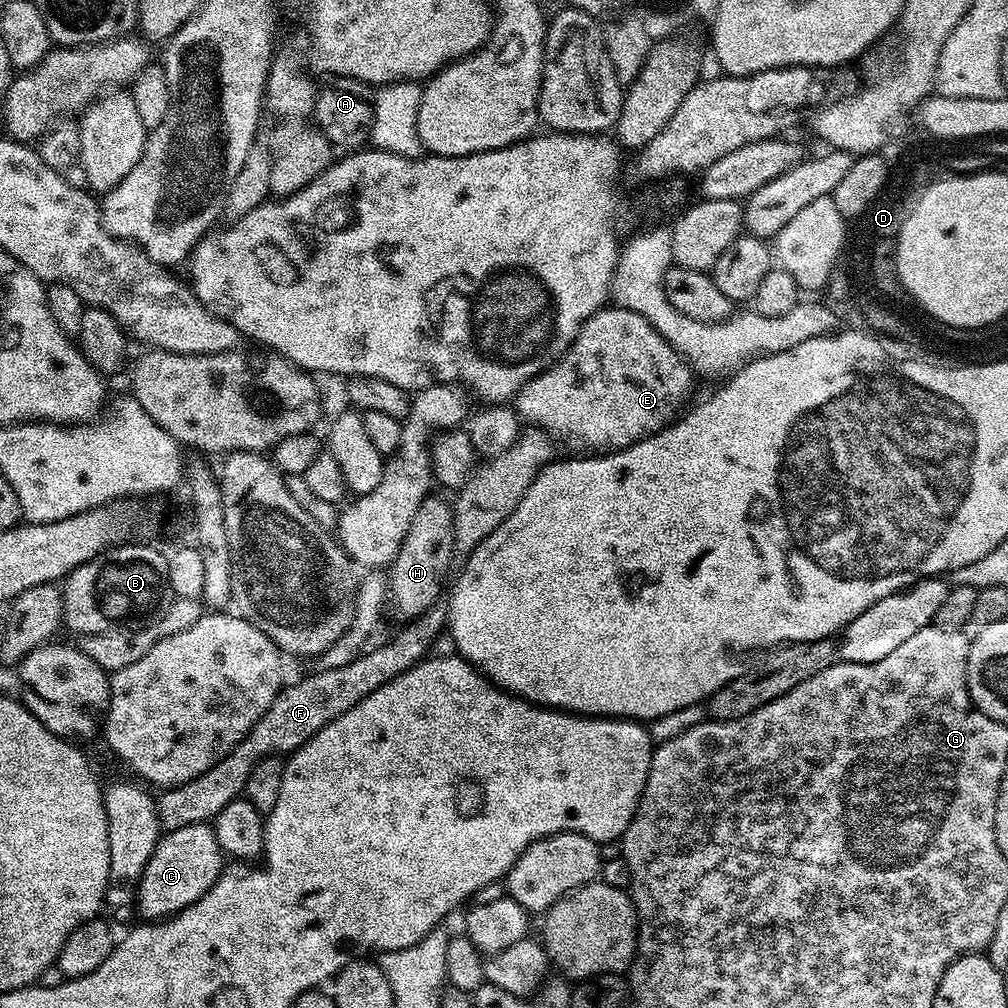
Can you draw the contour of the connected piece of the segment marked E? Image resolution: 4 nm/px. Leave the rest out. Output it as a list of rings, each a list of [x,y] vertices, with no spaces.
[[[605,306],[580,327],[572,345],[545,372],[539,372],[537,376],[530,378],[530,382],[526,382],[526,386],[522,386],[522,390],[514,397],[514,409],[525,425],[541,428],[557,441],[565,440],[566,443],[573,444],[576,448],[584,448],[580,450],[587,450],[592,454],[619,452],[620,449],[628,448],[634,442],[644,440],[655,432],[661,432],[663,428],[673,423],[681,415],[685,407],[683,404],[687,402],[688,395],[692,392],[692,379],[694,379],[692,365],[680,357],[678,350],[674,350],[674,346],[670,346],[670,342],[666,342],[666,338],[662,338],[662,334],[658,334],[658,330],[654,330],[654,326],[646,322],[646,318],[642,318],[642,314],[634,314],[625,308]]]

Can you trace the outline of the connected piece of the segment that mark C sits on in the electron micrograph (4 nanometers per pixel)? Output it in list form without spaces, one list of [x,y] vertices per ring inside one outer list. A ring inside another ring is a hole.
[[[207,823],[191,824],[182,826],[173,832],[164,832],[160,840],[154,846],[154,854],[150,854],[150,862],[142,870],[140,883],[136,885],[134,891],[136,894],[135,911],[144,915],[143,919],[148,922],[160,922],[169,916],[175,916],[186,906],[198,902],[210,886],[220,877],[222,869],[225,867],[226,857],[220,851],[218,842],[214,838],[211,827]]]

